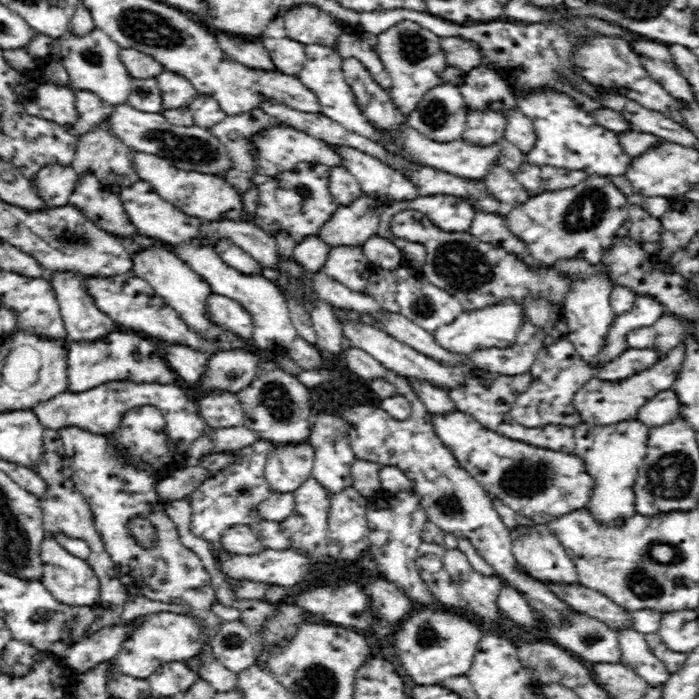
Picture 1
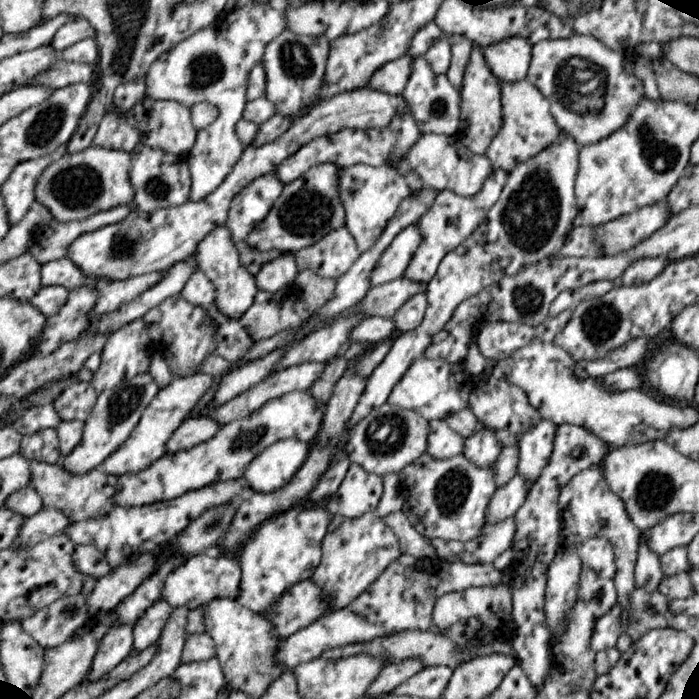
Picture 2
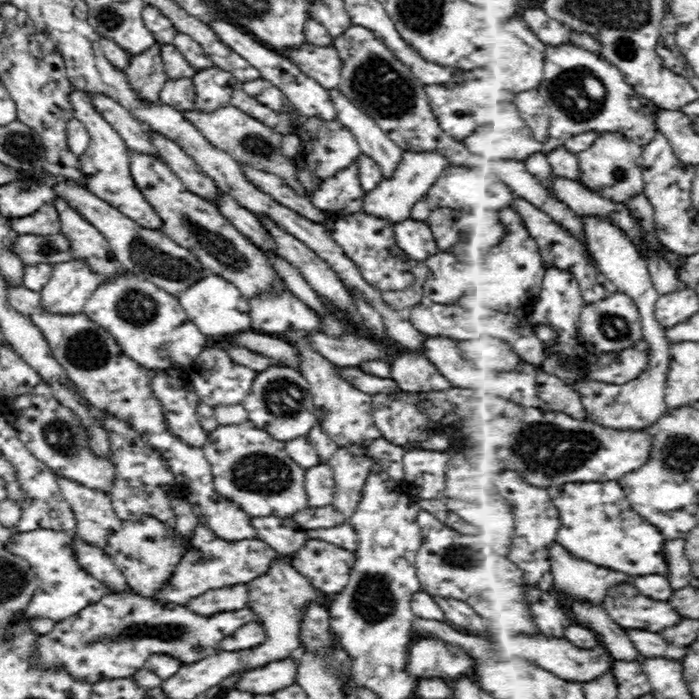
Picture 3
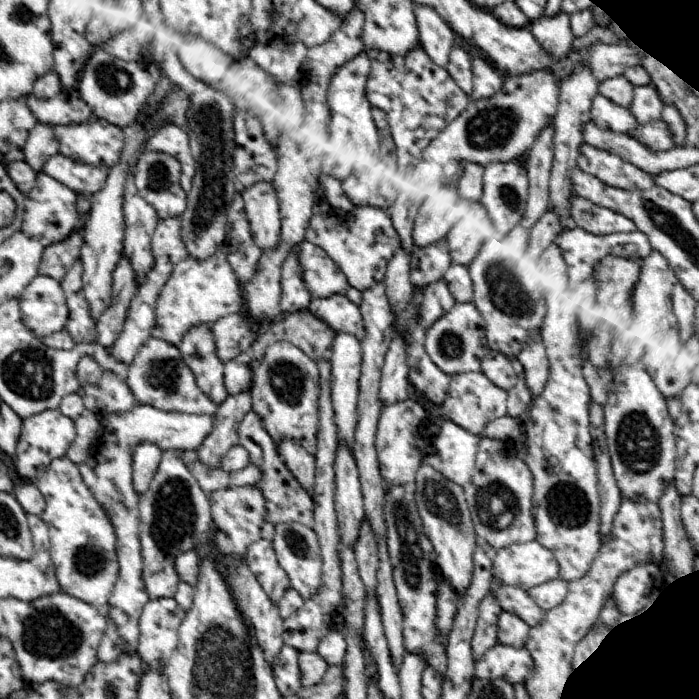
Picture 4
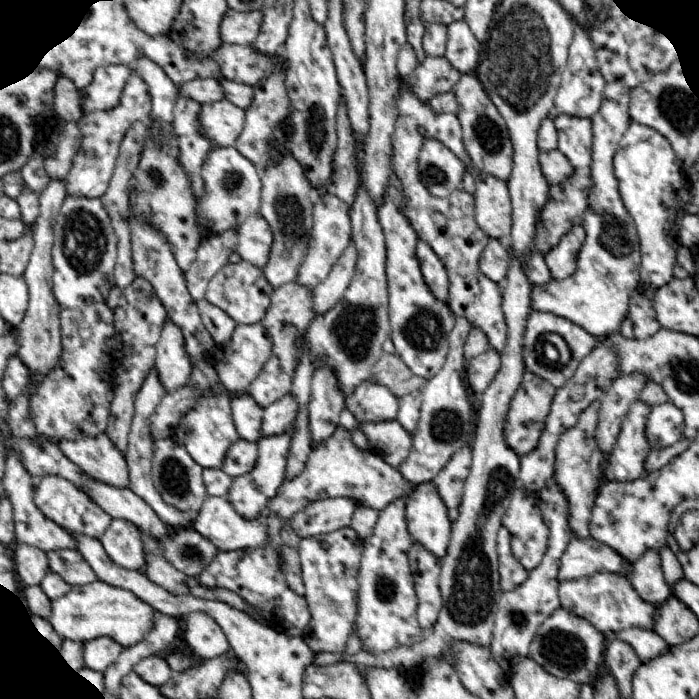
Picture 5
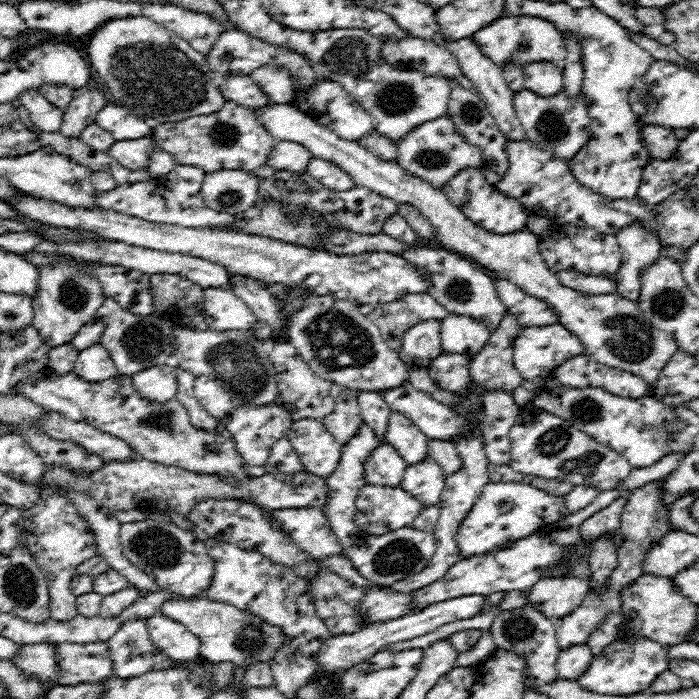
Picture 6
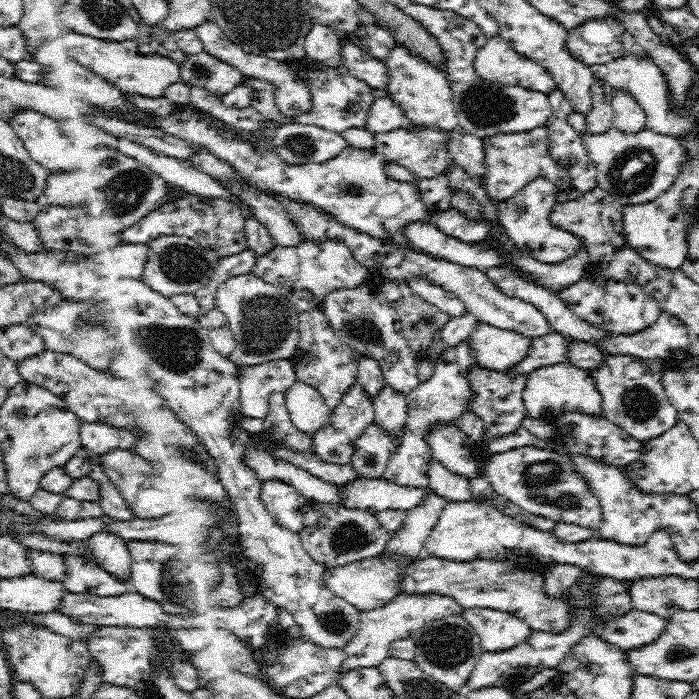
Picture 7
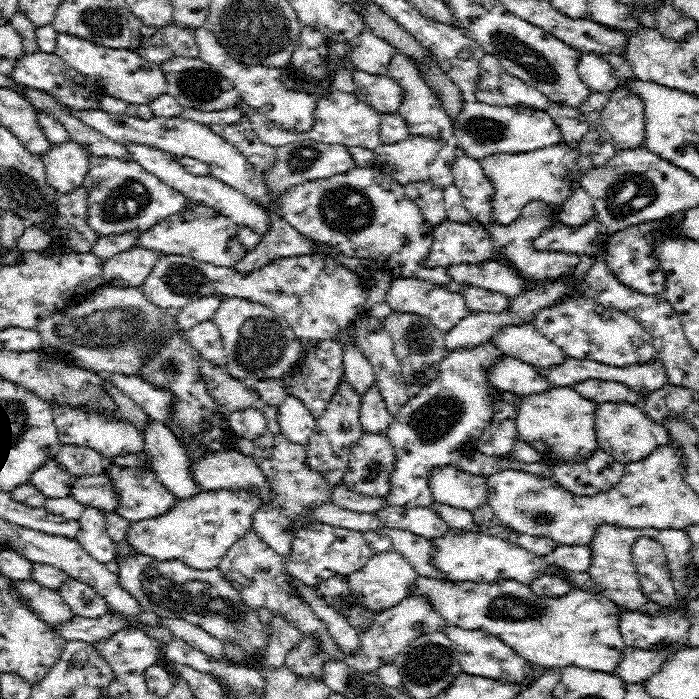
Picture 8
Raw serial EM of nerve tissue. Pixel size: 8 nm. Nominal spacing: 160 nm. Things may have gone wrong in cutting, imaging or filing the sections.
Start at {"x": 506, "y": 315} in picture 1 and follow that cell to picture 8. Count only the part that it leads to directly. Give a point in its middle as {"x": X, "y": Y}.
{"x": 515, "y": 241}

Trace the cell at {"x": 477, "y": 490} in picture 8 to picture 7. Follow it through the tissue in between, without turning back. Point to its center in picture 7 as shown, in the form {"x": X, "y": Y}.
{"x": 468, "y": 459}

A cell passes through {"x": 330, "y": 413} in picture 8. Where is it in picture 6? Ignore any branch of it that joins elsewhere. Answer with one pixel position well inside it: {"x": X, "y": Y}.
{"x": 344, "y": 484}

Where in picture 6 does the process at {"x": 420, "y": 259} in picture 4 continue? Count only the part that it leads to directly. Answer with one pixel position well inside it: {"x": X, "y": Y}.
{"x": 375, "y": 412}

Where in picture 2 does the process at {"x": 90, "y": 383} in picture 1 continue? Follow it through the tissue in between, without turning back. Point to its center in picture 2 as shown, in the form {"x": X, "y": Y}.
{"x": 284, "y": 550}

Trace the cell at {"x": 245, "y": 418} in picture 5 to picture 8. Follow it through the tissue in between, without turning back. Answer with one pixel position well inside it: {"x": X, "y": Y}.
{"x": 372, "y": 461}

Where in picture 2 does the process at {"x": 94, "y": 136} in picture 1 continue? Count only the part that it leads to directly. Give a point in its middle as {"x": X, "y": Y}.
{"x": 90, "y": 495}

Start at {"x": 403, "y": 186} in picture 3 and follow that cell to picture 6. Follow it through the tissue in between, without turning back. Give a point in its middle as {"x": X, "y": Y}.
{"x": 398, "y": 100}

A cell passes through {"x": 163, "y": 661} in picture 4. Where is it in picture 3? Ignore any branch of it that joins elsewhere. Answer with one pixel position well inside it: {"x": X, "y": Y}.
{"x": 332, "y": 11}

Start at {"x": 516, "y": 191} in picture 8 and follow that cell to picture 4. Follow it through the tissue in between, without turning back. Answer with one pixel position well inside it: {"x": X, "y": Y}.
{"x": 159, "y": 375}

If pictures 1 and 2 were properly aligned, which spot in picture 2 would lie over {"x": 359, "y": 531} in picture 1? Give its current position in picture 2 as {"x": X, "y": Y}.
{"x": 523, "y": 402}

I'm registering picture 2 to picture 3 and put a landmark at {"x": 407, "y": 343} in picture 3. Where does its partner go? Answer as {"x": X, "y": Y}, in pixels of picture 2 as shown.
{"x": 378, "y": 301}

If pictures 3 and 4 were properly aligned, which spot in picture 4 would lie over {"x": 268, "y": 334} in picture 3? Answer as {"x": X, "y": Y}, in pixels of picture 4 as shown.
{"x": 420, "y": 404}

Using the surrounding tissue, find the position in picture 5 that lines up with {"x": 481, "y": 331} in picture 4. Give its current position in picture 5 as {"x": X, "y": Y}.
{"x": 221, "y": 357}

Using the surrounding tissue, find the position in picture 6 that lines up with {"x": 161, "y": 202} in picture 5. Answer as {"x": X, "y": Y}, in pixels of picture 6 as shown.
{"x": 140, "y": 465}

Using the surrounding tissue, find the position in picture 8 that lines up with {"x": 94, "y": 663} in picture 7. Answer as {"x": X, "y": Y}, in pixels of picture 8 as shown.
{"x": 70, "y": 666}

